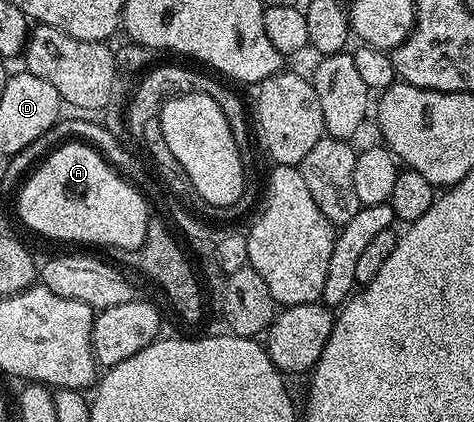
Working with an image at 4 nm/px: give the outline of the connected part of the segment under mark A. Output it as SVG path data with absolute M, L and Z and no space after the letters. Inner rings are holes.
M71 140L66 144L56 145L54 150L42 159L26 175L25 181L22 183L21 189L18 191L19 194L19 218L32 230L35 234L44 234L47 238L60 238L63 242L88 242L91 246L105 246L105 248L115 247L123 250L136 250L138 246L145 240L147 235L147 217L149 215L148 199L144 197L142 193L127 178L123 177L122 174L113 166L102 153L94 145L87 144L89 146L82 146L84 144L79 140Z

